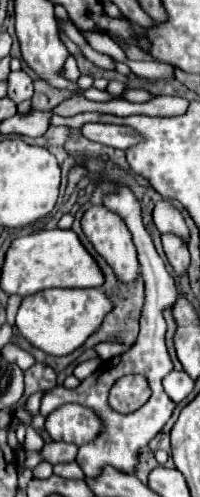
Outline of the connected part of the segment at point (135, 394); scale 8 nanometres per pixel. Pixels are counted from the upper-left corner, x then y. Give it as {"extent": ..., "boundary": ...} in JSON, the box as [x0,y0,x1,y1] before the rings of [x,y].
{"extent":[110,375,148,413],"boundary":[[[128,375],[124,379],[120,379],[120,383],[116,383],[116,387],[112,387],[112,395],[110,395],[110,403],[112,409],[120,411],[120,413],[132,413],[136,411],[140,405],[144,405],[144,399],[148,399],[148,383],[144,383],[144,379],[140,379],[140,375]]]}

